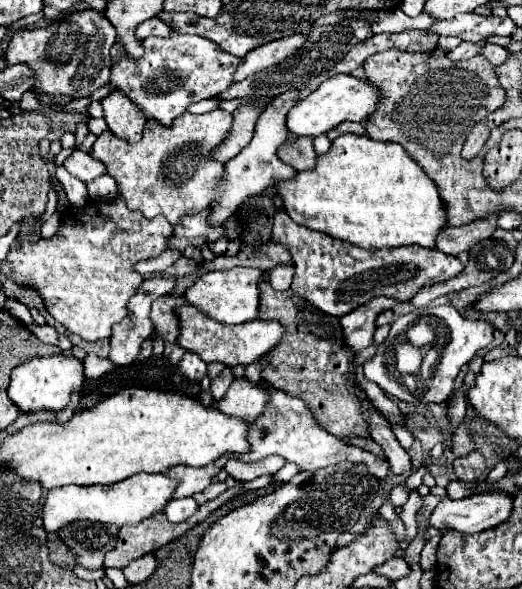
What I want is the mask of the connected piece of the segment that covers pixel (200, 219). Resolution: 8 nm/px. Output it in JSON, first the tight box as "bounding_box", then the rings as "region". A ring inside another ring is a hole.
{"bounding_box":[174,206,226,246],"region":[[[212,206],[204,208],[204,212],[196,212],[192,216],[184,216],[184,220],[174,228],[174,238],[188,238],[192,246],[202,246],[206,240],[218,240],[226,236],[224,224],[208,224],[208,214],[212,214]]]}

